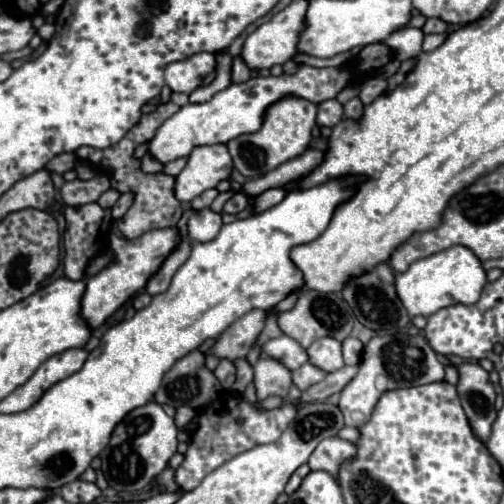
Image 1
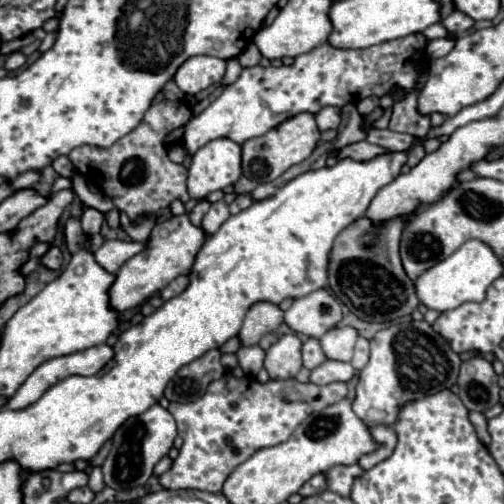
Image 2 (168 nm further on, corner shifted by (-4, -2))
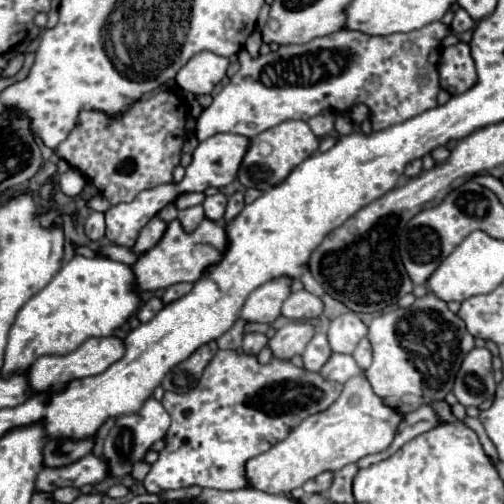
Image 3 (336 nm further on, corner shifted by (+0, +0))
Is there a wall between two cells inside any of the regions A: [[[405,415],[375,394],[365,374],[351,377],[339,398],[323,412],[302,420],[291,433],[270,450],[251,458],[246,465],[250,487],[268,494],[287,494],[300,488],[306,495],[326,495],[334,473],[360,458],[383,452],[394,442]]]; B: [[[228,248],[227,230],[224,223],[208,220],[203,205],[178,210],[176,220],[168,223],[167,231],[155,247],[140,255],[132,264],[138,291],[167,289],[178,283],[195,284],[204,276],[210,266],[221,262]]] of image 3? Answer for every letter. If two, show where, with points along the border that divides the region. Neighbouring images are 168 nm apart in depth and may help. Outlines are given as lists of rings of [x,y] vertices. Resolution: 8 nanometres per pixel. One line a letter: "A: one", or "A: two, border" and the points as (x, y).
A: two, border (334, 472), (330, 470), (322, 471), (311, 477), (302, 487)
B: two, border (205, 216), (190, 232), (186, 231), (177, 219)

